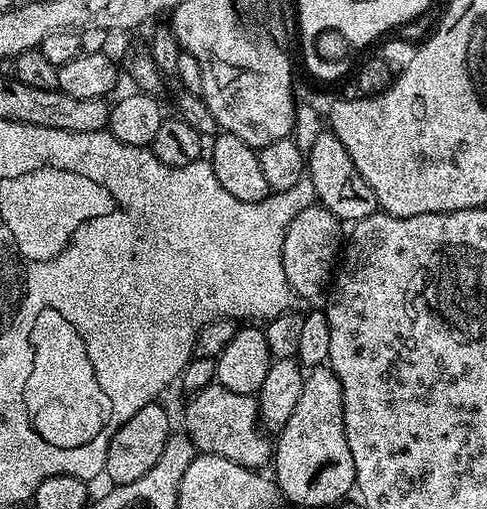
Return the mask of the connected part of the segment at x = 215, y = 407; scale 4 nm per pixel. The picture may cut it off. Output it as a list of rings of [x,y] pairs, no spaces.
[[[214,382],[192,393],[190,400],[193,401],[185,408],[183,431],[186,436],[191,438],[191,442],[197,447],[198,453],[227,458],[231,462],[239,462],[239,466],[254,470],[264,469],[264,464],[266,467],[270,463],[271,440],[261,426],[259,409],[254,397],[244,396],[243,394],[231,394],[231,390],[227,390],[222,384]]]

